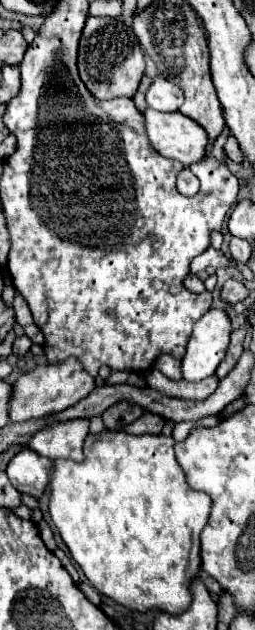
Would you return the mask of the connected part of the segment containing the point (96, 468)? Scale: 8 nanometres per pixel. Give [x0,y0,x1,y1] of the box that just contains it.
[48,431,210,613]

